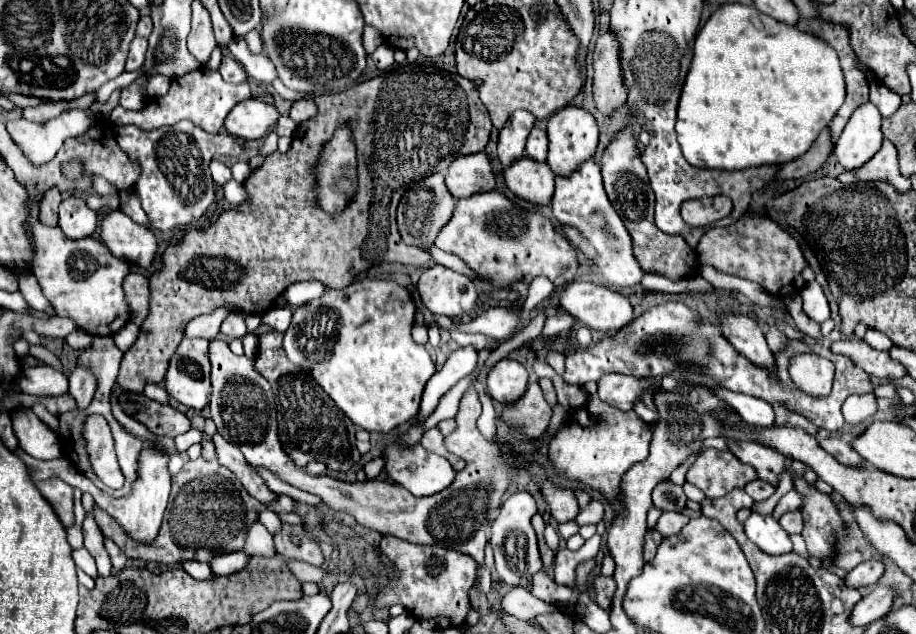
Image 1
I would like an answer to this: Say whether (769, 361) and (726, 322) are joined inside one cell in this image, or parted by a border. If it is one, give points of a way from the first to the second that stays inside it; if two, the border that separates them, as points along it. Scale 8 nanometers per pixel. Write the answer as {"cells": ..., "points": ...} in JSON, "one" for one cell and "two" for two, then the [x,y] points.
{"cells":"one","points":[[759,346]]}

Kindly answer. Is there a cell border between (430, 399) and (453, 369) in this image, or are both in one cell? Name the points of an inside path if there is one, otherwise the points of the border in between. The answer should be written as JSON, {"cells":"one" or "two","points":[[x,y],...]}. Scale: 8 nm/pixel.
{"cells":"one","points":[[439,384]]}

